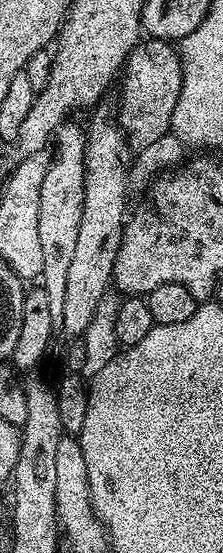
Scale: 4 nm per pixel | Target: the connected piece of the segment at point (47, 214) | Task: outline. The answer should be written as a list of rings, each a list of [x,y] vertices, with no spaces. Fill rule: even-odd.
[[[65,120],[54,134],[56,153],[49,160],[46,179],[42,179],[42,195],[38,195],[38,240],[42,243],[42,271],[38,278],[39,284],[46,291],[50,303],[50,315],[53,326],[59,327],[62,323],[62,302],[66,299],[66,278],[74,250],[78,240],[78,223],[82,223],[82,207],[84,206],[84,143],[86,133],[72,122]]]

